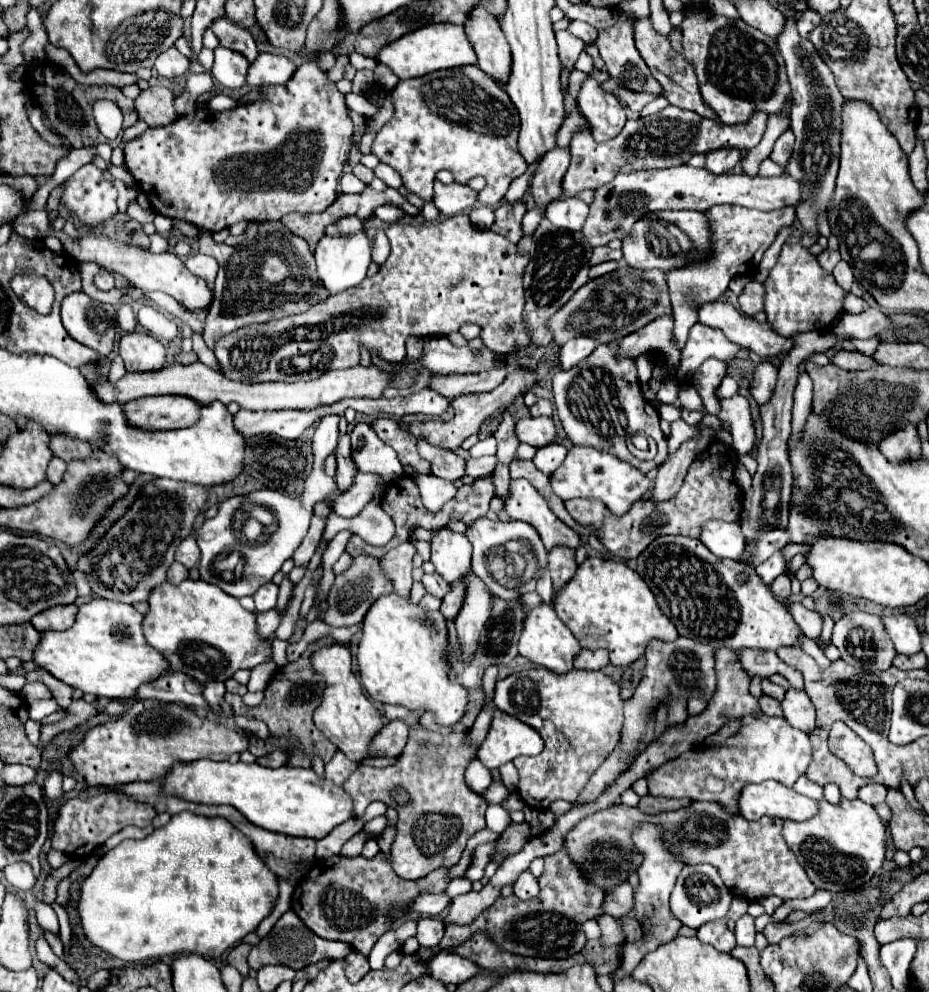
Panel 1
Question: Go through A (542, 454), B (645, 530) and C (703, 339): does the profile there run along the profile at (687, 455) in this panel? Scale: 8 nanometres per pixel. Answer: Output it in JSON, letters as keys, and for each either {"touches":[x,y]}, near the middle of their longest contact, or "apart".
{"A":"apart","B":{"touches":[684,476]},"C":"apart"}

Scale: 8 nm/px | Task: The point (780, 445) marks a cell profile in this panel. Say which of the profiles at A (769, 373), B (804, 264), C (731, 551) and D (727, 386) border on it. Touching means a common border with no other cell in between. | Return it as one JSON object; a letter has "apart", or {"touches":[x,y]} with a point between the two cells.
{"A":{"touches":[773,389]},"B":{"touches":[812,330]},"C":{"touches":[743,533]},"D":"apart"}

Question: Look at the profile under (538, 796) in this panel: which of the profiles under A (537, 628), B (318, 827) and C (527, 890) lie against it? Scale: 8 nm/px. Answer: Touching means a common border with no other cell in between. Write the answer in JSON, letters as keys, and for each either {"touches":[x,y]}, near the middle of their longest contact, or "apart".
{"A":{"touches":[551,669]},"B":"apart","C":"apart"}

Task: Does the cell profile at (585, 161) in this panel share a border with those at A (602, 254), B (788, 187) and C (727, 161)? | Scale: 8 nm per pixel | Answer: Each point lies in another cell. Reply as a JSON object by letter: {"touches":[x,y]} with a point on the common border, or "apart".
{"A":"apart","B":{"touches":[638,170]},"C":{"touches":[726,147]}}

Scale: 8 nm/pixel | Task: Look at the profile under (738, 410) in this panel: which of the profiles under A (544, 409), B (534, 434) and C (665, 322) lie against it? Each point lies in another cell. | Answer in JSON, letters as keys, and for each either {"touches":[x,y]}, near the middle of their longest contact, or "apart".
{"A":"apart","B":"apart","C":"apart"}

